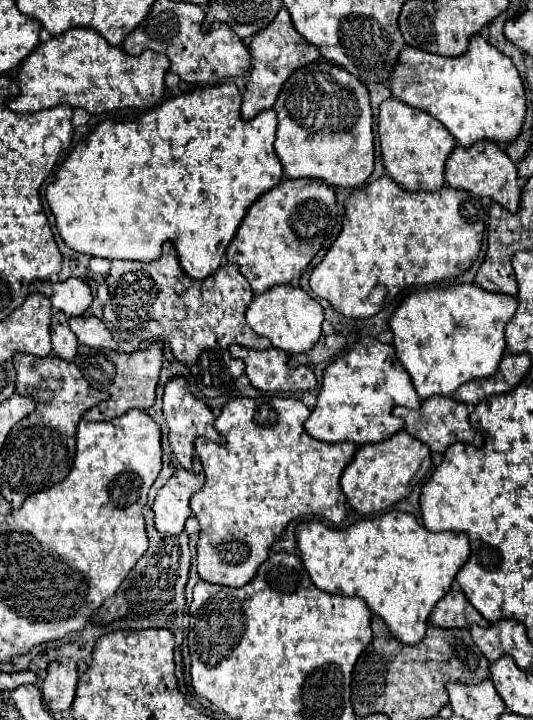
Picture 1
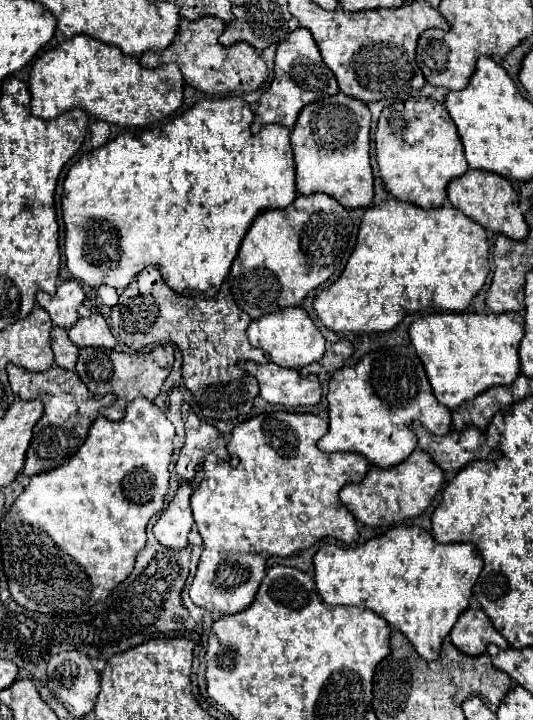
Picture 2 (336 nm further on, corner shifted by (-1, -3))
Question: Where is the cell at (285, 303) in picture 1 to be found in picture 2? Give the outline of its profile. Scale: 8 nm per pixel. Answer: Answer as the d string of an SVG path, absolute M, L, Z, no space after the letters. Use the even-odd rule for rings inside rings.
M300 306L282 308L278 312L252 320L248 326L248 340L252 346L266 350L270 354L270 360L284 368L302 368L324 356L324 336Z

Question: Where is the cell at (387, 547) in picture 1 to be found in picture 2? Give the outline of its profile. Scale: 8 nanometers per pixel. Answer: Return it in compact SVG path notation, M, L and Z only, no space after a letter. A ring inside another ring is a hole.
M394 526L394 528L390 528L388 532L384 532L382 536L370 538L370 540L368 540L366 544L362 544L362 546L342 548L342 546L336 546L336 544L322 544L320 550L318 550L316 556L314 556L314 582L316 582L316 588L318 588L318 592L320 592L320 596L322 596L322 600L324 600L326 604L330 604L330 606L362 606L362 608L368 608L368 610L376 612L380 618L384 618L384 620L390 624L390 628L400 630L400 632L408 638L408 642L416 648L416 652L418 652L424 660L430 662L430 660L436 660L436 658L438 658L442 640L450 634L450 628L452 628L454 622L458 620L460 612L466 610L468 600L470 600L470 594L472 594L472 586L474 586L474 582L476 582L476 578L478 578L482 566L484 566L484 564L482 564L482 556L480 556L480 552L478 552L478 548L476 548L474 544L438 544L438 542L430 536L430 532L426 532L426 530L420 528L420 526Z

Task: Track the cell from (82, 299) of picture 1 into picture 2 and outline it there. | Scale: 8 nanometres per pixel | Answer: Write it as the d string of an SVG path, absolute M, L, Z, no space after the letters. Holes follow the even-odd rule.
M68 280L58 286L56 294L38 292L36 302L50 314L56 326L70 328L74 322L78 322L78 306L84 302L84 290L80 282Z

